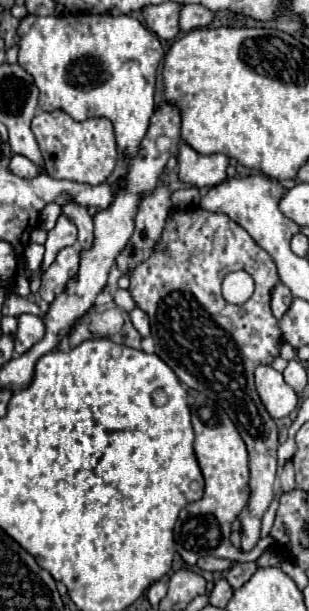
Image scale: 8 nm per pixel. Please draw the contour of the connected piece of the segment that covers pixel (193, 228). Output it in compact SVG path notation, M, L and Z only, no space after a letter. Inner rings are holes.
M191 208L191 210L173 210L167 216L167 224L163 228L161 240L157 240L157 246L153 248L151 256L137 264L131 272L131 286L129 292L143 312L147 312L151 320L151 336L155 340L155 354L177 374L177 378L187 384L189 388L215 396L215 402L227 412L227 416L237 426L241 438L247 444L249 450L249 470L251 470L251 498L241 518L241 550L249 552L261 538L261 518L265 510L269 508L273 500L273 484L277 474L277 426L275 420L269 416L265 406L259 400L259 394L253 384L253 372L259 364L271 364L279 356L279 342L281 342L281 330L279 320L271 314L269 296L273 288L279 284L279 276L275 272L275 262L271 256L259 248L259 244L229 216L207 212L203 208ZM245 270L253 282L255 292L253 296L237 306L229 304L221 296L221 282L227 274Z

